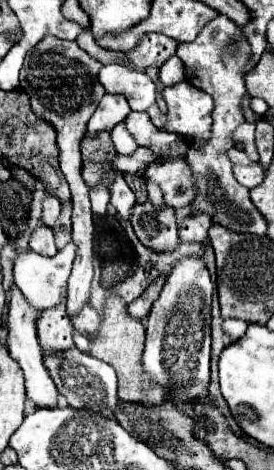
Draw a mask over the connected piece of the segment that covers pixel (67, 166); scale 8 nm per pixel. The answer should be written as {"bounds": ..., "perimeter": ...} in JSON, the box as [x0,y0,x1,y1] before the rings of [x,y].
{"bounds":[21,35,105,315],"perimeter":[[[53,35],[43,37],[31,53],[25,57],[25,65],[21,69],[21,89],[29,95],[31,107],[37,117],[49,121],[57,131],[57,147],[59,147],[59,165],[71,187],[73,197],[73,241],[79,245],[77,257],[73,261],[73,273],[69,281],[69,297],[67,297],[67,315],[77,315],[83,305],[89,303],[89,287],[93,279],[93,215],[89,203],[89,187],[81,177],[81,139],[85,137],[85,127],[91,113],[97,109],[97,103],[105,95],[105,89],[99,85],[97,73],[101,63],[89,57],[75,41],[59,39]]]}

